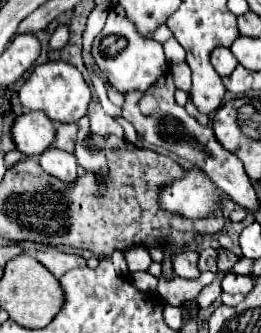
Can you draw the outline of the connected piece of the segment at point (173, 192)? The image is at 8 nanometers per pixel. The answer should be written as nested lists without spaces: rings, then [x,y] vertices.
[[[191,167],[183,171],[183,177],[165,183],[159,189],[159,209],[179,215],[189,221],[199,221],[213,215],[215,209],[221,209],[223,191],[203,175],[201,167]]]

